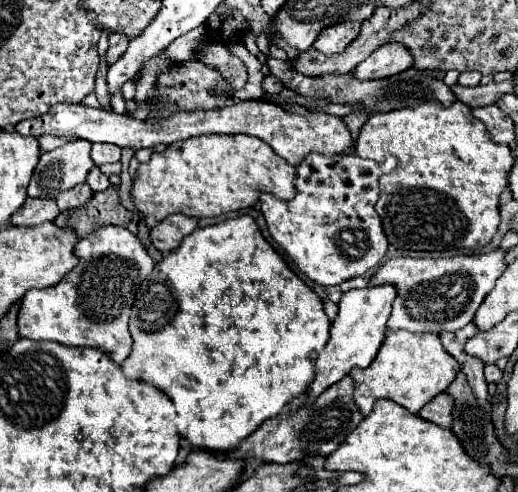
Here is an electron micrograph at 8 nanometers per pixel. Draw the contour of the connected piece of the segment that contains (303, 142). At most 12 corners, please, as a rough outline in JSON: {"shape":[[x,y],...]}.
{"shape":[[264,101],[138,121],[82,103],[16,125],[128,149],[252,135],[290,165],[352,145],[344,121]]}

